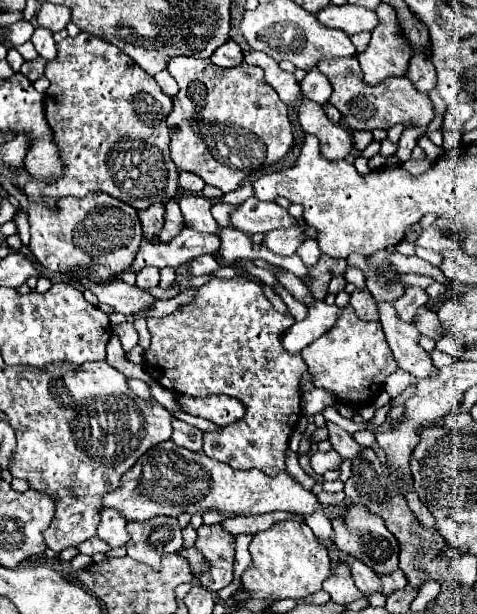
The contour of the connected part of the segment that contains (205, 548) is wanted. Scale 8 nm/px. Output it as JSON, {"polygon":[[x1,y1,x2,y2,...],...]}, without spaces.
{"polygon":[[220,523,202,525,198,531,196,549,204,555,208,569,198,577,198,581,208,591,224,589,234,577,234,553,236,553,236,537,224,531]]}

